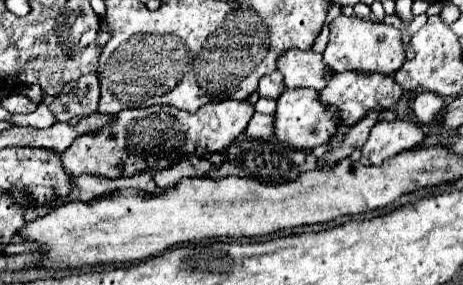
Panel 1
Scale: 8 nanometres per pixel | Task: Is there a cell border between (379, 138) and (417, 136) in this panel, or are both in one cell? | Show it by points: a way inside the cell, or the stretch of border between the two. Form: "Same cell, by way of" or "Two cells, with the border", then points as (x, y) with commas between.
Same cell, by way of (389, 135), (398, 128)

